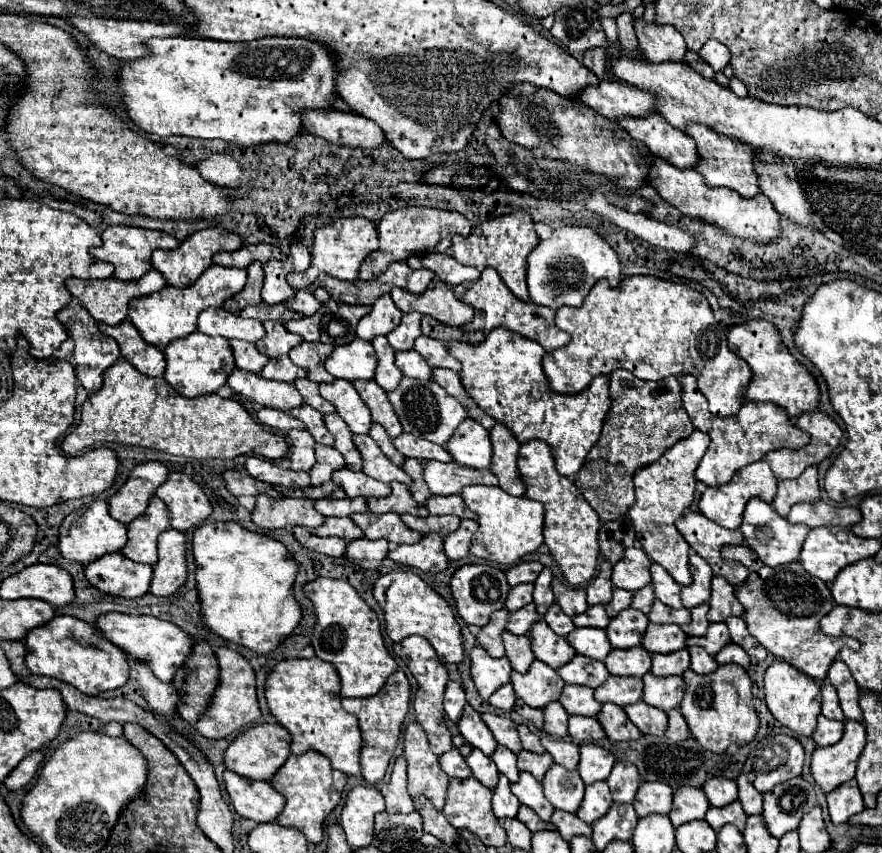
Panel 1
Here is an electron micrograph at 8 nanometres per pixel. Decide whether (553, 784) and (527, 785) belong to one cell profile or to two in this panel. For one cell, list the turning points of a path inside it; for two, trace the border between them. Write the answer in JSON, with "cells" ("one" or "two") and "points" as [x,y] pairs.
{"cells":"two","points":[[541,782],[546,799],[548,799],[548,801],[555,808]]}

